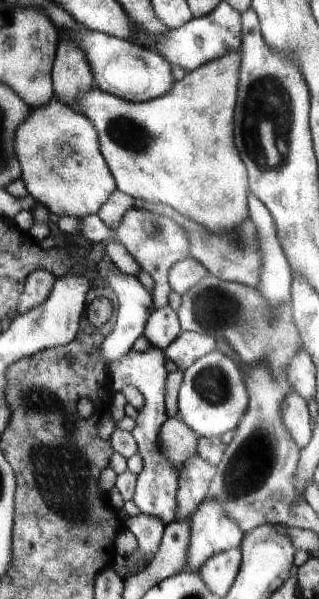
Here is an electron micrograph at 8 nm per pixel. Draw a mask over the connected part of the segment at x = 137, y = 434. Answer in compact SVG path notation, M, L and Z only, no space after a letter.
M150 346L147 352L131 350L119 360L111 364L111 382L116 392L123 387L135 387L145 399L145 406L138 411L135 424L130 428L138 446L138 453L142 456L144 467L141 474L136 475L133 502L139 507L140 513L157 518L163 525L169 525L178 519L178 504L176 494L178 491L178 468L172 465L169 457L162 451L160 445L161 425L168 417L164 401L166 378L169 374L165 367L165 352Z

